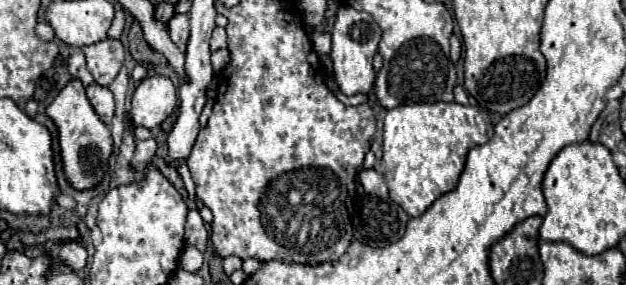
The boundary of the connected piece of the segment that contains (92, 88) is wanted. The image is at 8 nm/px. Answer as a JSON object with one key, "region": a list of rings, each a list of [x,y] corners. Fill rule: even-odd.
{"region":[[[90,84],[86,88],[86,94],[88,94],[88,100],[90,100],[92,108],[100,116],[100,120],[104,124],[110,124],[112,116],[114,116],[114,96],[112,96],[112,92],[108,88],[104,88],[104,86]]]}

